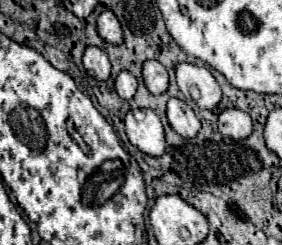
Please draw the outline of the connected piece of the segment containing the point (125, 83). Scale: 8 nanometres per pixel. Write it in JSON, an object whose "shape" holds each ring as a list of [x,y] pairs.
{"shape":[[[120,72],[120,74],[116,76],[114,84],[116,84],[116,92],[118,92],[118,96],[120,96],[120,98],[126,98],[126,100],[130,100],[130,98],[134,96],[136,86],[138,86],[136,78],[134,78],[130,72]]]}

